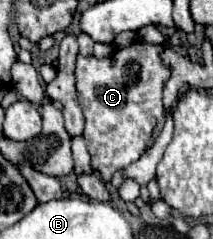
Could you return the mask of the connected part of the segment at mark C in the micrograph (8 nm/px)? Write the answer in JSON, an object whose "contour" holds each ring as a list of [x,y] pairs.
{"contour":[[[135,41],[103,59],[77,55],[75,87],[79,107],[85,115],[83,139],[91,155],[91,167],[103,181],[111,181],[115,171],[125,169],[145,153],[153,127],[161,119],[161,91],[169,79],[161,51],[163,45]]]}

